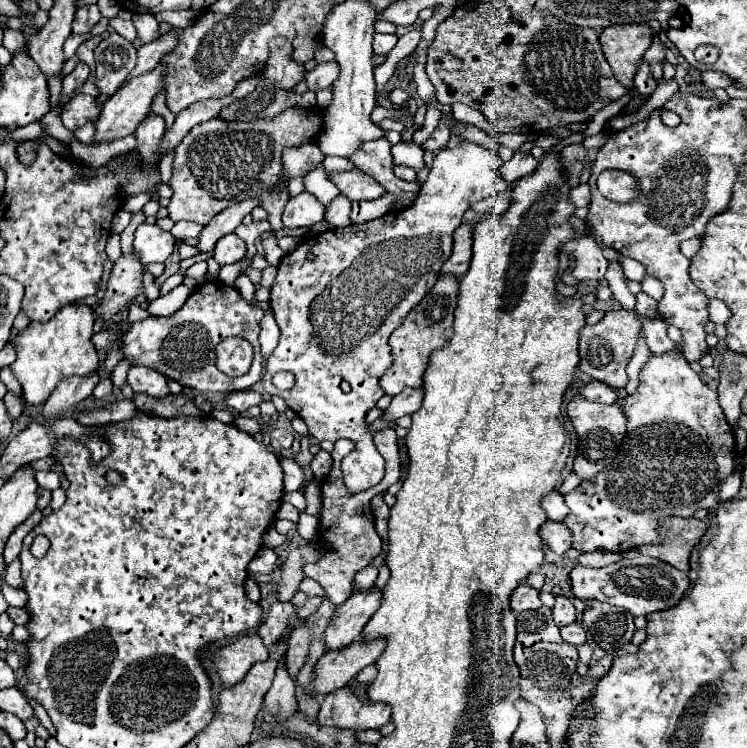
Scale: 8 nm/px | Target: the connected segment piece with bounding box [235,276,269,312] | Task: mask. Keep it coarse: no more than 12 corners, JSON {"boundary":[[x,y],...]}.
{"boundary":[[247,276],[235,280],[239,294],[251,306],[269,310],[267,302],[255,298],[255,286]]}

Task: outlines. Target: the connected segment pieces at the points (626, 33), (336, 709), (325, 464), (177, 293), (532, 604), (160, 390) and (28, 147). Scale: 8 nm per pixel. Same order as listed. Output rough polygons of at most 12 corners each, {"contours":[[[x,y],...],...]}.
{"contours":[[[613,24],[599,42],[615,78],[631,90],[653,42],[647,24]],[[351,688],[321,702],[317,724],[379,730],[391,708],[363,702]],[[325,450],[313,458],[311,472],[323,480],[331,470],[331,454]],[[185,284],[147,302],[147,312],[169,316],[183,306],[191,290]],[[521,584],[511,594],[513,612],[537,610],[539,592]],[[131,366],[133,392],[155,398],[169,394],[167,378],[145,366]],[[25,142],[17,146],[17,160],[29,166],[37,158],[37,144]]]}

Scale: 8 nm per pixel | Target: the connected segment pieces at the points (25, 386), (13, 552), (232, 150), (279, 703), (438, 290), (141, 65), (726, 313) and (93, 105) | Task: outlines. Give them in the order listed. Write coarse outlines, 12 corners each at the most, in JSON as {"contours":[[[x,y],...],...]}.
{"contours":[[[67,304],[17,336],[25,406],[43,406],[99,356],[89,306]],[[33,512],[5,544],[9,564],[21,552],[23,538],[43,520],[43,512]],[[321,108],[197,124],[175,148],[171,220],[205,226],[289,200],[283,150],[315,142]],[[285,656],[265,694],[265,706],[277,720],[295,712],[295,680]],[[443,276],[391,334],[381,388],[423,388],[451,338],[459,284]],[[171,28],[155,42],[139,46],[137,66],[129,78],[151,70],[171,48],[175,32]],[[715,298],[709,300],[709,316],[715,324],[727,324],[731,310]],[[77,94],[63,106],[61,120],[71,132],[97,122],[95,96]]]}

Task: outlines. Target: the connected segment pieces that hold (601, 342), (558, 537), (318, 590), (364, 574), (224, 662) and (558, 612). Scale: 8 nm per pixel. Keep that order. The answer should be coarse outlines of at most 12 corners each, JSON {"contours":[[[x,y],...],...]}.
{"contours":[[[640,292],[633,311],[583,326],[579,368],[625,388],[641,318],[658,302]],[[547,522],[541,538],[555,554],[565,554],[573,544],[563,522]],[[305,578],[299,590],[307,596],[323,596],[321,584]],[[373,565],[355,575],[355,590],[375,585],[378,569]],[[259,634],[241,636],[215,654],[221,682],[235,686],[269,658]],[[557,596],[553,620],[559,628],[575,622],[575,608]]]}

